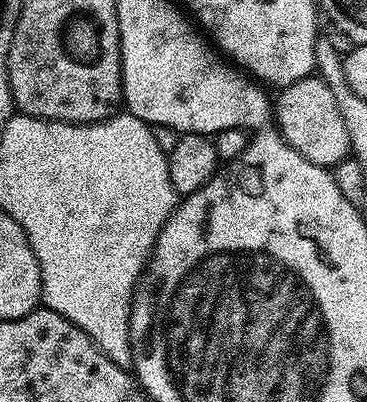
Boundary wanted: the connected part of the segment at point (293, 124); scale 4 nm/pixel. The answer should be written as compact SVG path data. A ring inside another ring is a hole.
M318 78L301 79L281 88L277 92L278 103L276 99L272 115L276 120L276 130L285 137L288 145L292 145L292 149L296 149L296 153L300 153L300 157L312 161L317 167L332 169L350 155L350 142L344 117L340 117L329 82Z

